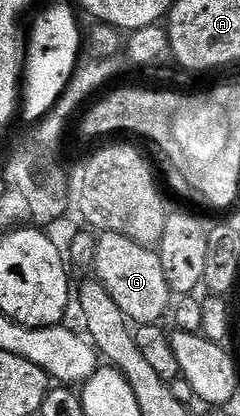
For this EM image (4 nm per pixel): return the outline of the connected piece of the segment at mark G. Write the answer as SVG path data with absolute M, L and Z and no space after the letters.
M104 232L96 239L94 270L99 283L109 290L109 294L113 294L113 302L121 306L128 321L136 325L159 324L166 312L168 315L173 304L173 293L165 280L165 270L154 247L133 242L125 238L125 234Z

